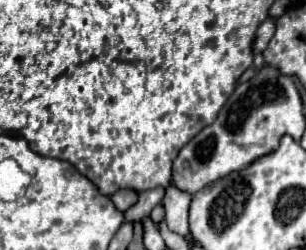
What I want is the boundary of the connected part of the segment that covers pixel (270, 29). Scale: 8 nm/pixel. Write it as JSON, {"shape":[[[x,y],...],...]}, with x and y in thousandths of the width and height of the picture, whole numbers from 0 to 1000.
{"shape":[[[873,72],[873,80],[846,104],[846,120],[840,120],[840,160],[833,160],[833,176],[827,176],[833,208],[859,208],[859,200],[873,192],[879,160],[886,160],[892,136],[899,136],[899,88],[905,88],[905,72]]]}

